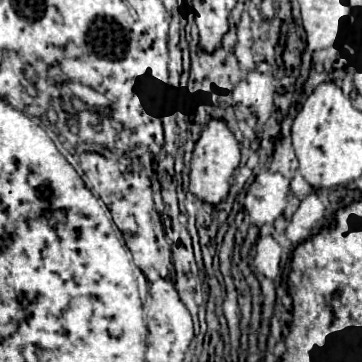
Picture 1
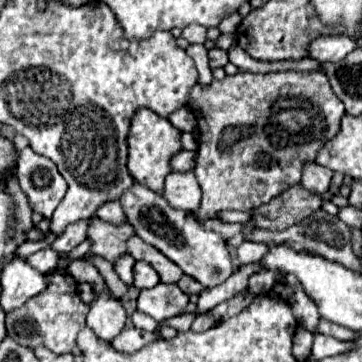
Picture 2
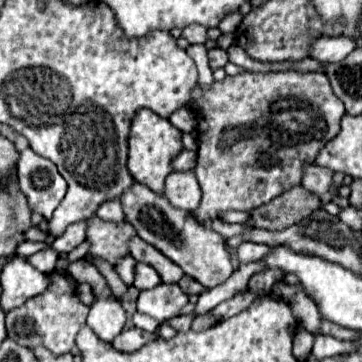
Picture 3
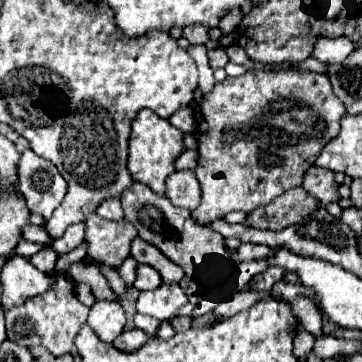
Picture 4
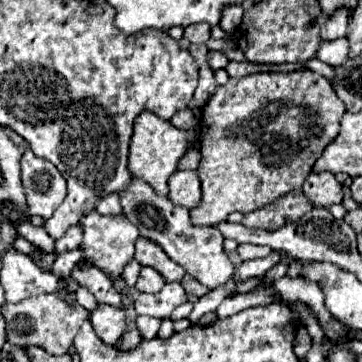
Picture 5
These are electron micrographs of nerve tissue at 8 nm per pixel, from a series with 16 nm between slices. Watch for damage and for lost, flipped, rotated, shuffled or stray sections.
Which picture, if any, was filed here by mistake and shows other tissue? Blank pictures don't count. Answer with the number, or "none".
1

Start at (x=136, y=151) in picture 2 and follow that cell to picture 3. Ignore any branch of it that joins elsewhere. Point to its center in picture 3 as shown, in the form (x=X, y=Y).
(x=153, y=141)

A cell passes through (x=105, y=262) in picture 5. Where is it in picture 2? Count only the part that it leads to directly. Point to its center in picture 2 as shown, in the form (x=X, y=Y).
(x=108, y=241)

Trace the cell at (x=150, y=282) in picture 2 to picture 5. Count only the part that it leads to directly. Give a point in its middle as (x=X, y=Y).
(x=149, y=282)

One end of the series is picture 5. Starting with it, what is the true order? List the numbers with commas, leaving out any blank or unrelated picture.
5, 4, 3, 2

